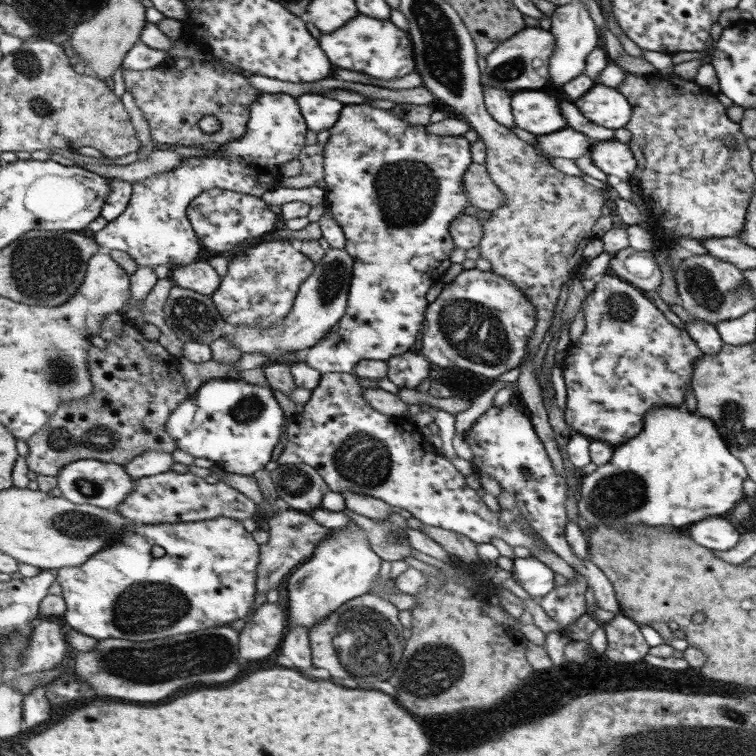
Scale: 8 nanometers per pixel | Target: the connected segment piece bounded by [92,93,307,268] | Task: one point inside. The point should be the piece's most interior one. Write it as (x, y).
(153, 229)

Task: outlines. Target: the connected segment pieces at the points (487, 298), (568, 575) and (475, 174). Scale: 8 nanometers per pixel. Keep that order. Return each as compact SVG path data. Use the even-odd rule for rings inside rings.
M476 267L462 269L450 283L445 283L439 295L427 303L421 327L419 353L441 368L457 366L485 378L498 377L503 372L518 367L525 359L526 342L535 326L533 305L514 284L494 272L479 271Z
M329 372L320 376L317 386L310 390L311 396L303 405L303 412L289 418L286 430L287 441L277 458L277 464L302 463L311 466L319 473L331 492L342 494L343 491L353 491L378 498L389 506L407 510L422 524L455 532L476 544L483 544L483 542L490 542L491 538L497 538L512 548L524 546L531 556L545 563L555 574L564 576L566 580L574 578L574 570L555 552L549 548L536 546L533 533L517 526L516 522L509 523L505 529L499 527L498 513L493 513L485 507L475 490L465 485L464 476L429 444L410 419L386 416L371 409L367 402L363 401L363 388L357 383L356 377L355 374L343 372Z
M469 163L462 176L462 189L470 206L487 211L503 206L503 192L491 182L484 164Z

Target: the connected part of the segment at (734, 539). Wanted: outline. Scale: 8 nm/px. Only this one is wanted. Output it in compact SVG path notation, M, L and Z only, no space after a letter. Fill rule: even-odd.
M705 517L687 526L685 532L700 547L710 551L726 551L738 542L739 532L723 517Z

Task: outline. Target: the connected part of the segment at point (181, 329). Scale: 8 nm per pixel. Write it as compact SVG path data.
M175 285L169 289L162 311L165 324L174 332L176 340L182 343L196 342L197 344L208 345L222 334L228 334L229 331L234 330L231 324L220 317L210 295L205 296Z

